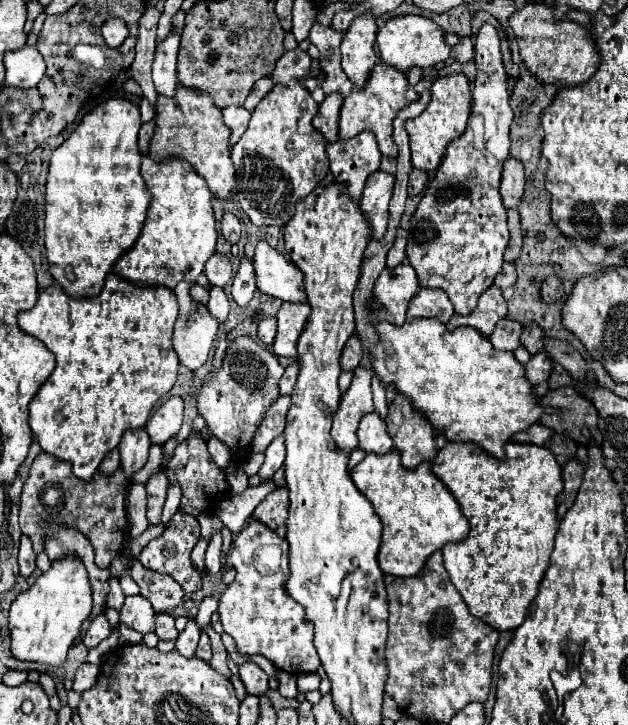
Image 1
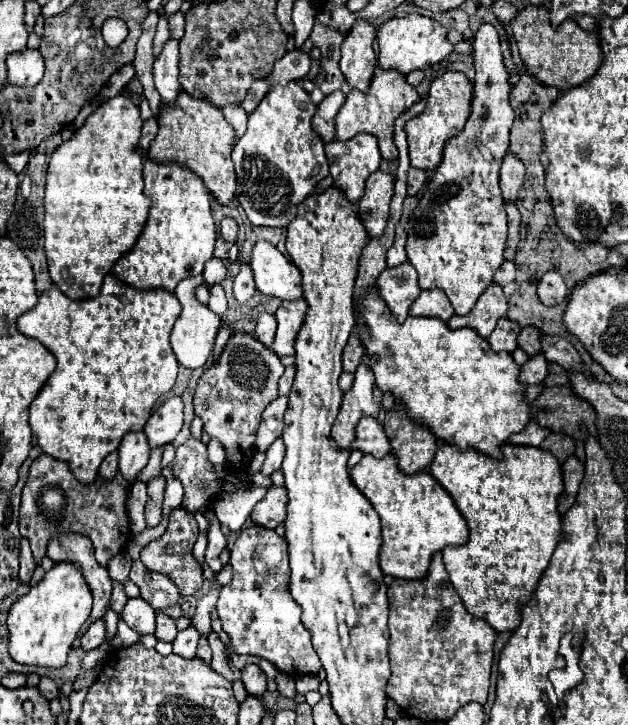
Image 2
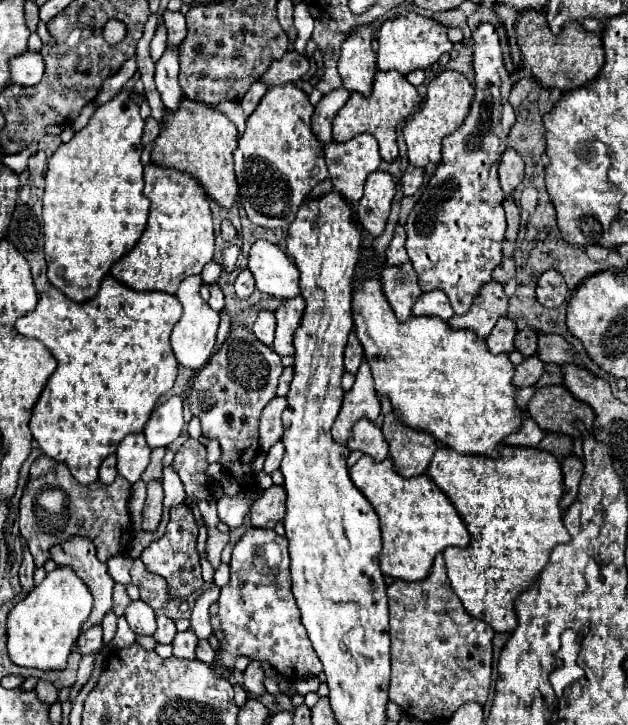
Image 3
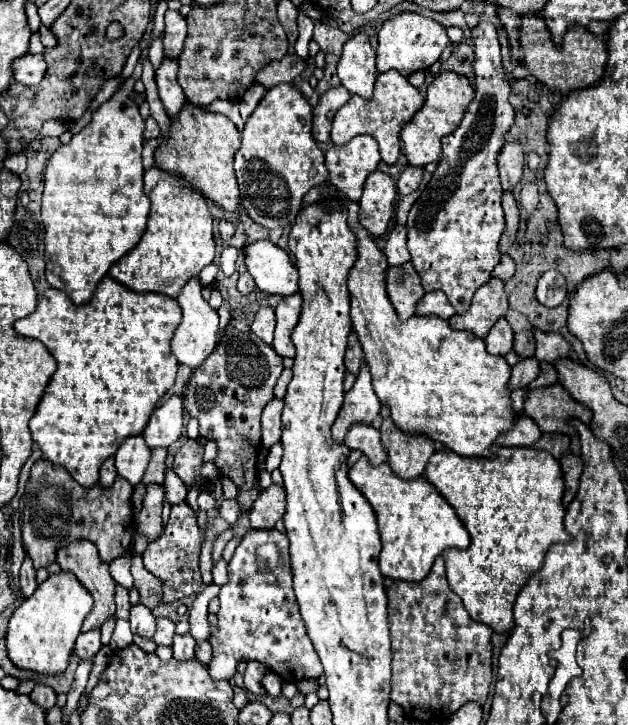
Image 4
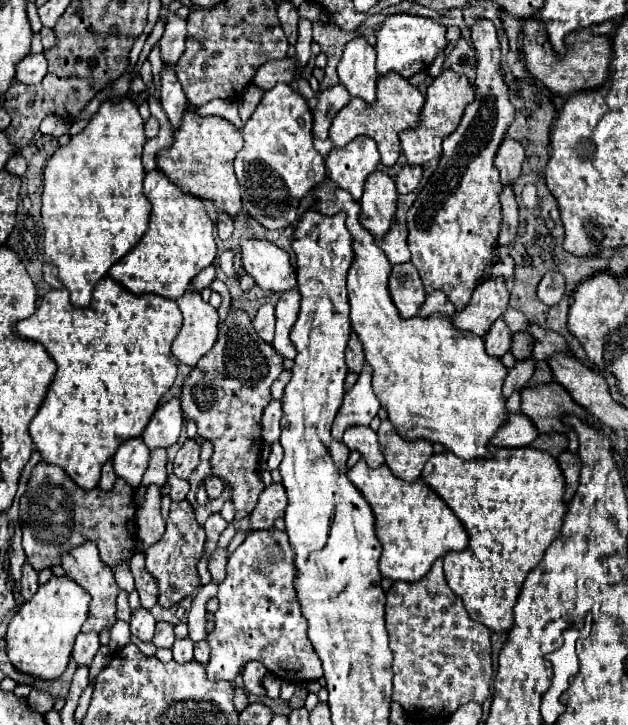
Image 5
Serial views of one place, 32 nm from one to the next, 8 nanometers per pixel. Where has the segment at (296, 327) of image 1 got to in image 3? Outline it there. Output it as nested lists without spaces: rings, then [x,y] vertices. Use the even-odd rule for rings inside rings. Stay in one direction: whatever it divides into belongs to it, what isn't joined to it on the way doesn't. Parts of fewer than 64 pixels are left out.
[[[302,296],[292,298],[292,300],[282,300],[282,304],[276,310],[276,338],[272,344],[272,350],[278,356],[292,356],[294,348],[292,348],[292,340],[294,340],[294,332],[298,330],[302,316],[304,316],[304,308],[306,302]]]

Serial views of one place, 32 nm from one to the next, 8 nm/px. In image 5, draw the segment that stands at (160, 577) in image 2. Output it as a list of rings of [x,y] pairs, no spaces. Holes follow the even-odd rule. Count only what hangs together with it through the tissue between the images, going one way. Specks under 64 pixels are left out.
[[[136,552],[130,560],[130,570],[132,570],[132,576],[136,580],[136,590],[140,594],[140,602],[144,608],[152,608],[158,604],[158,584],[154,580],[154,576],[144,568],[144,554],[142,552]]]

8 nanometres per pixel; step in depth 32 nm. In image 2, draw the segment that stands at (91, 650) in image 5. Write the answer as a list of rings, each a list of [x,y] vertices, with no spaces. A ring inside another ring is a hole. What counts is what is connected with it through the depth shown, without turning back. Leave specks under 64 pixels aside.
[[[104,618],[96,620],[90,624],[90,628],[82,634],[80,638],[80,644],[84,650],[92,650],[92,648],[98,648],[106,638],[106,624],[104,624]]]

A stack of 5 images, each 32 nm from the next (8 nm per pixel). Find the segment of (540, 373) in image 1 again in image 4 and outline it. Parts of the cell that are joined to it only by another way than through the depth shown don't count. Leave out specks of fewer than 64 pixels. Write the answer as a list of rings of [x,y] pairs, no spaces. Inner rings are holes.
[[[532,356],[532,358],[524,358],[520,360],[514,368],[512,368],[512,376],[510,376],[510,390],[516,388],[526,388],[532,380],[536,380],[540,374],[540,362]]]

